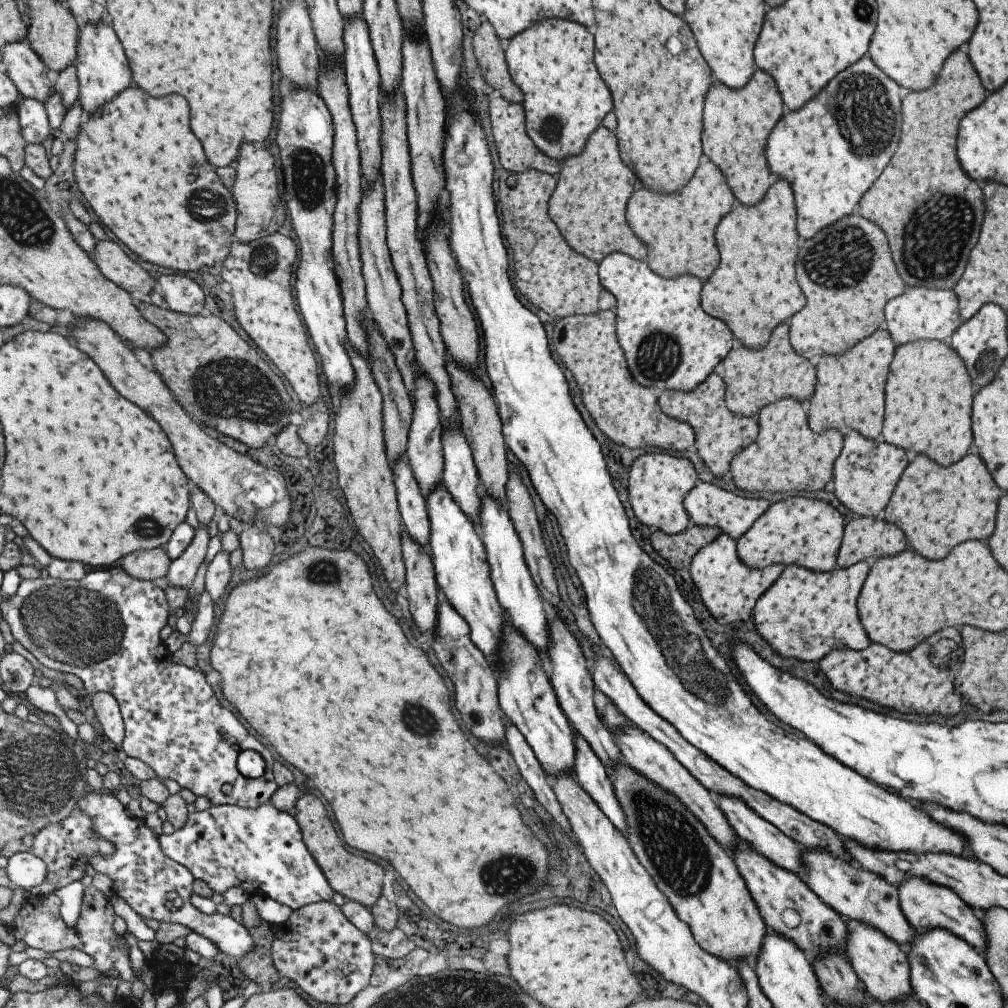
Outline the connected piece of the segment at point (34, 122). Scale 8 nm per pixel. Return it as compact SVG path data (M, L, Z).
M22 98L15 111L21 136L27 143L41 144L50 129L44 104L35 99Z

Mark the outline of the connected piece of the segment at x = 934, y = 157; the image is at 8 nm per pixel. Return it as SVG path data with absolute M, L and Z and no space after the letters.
M955 50L939 71L939 78L931 90L923 92L909 92L901 100L901 140L891 158L885 166L883 174L871 184L867 194L859 200L859 216L873 222L883 230L891 258L897 266L897 274L907 287L926 287L929 289L945 289L951 291L963 268L967 264L967 256L977 242L981 220L983 220L983 202L979 186L969 180L963 170L959 168L955 156L955 134L958 134L958 124L961 118L977 108L985 100L985 90L979 84L979 78L969 64L967 56Z

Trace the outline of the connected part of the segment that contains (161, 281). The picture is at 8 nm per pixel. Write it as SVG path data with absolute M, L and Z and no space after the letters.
M165 274L156 280L156 290L169 310L184 315L199 315L203 310L203 290L183 274Z

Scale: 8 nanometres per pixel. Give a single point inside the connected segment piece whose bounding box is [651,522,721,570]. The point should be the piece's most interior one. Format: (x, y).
(677, 550)

